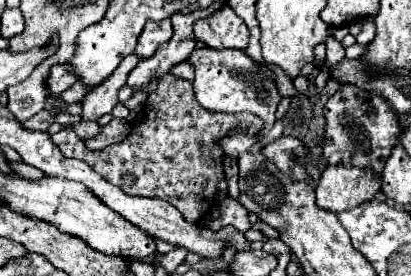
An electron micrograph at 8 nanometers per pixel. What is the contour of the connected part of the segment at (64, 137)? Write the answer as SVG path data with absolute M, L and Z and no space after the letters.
M173 74L159 80L157 90L151 92L144 105L145 118L135 122L131 134L125 136L121 144L111 144L109 148L93 152L87 150L83 140L69 130L57 132L53 142L67 158L87 162L97 174L119 186L125 194L169 200L185 220L197 222L209 214L217 198L217 184L225 180L225 152L219 140L229 136L233 128L257 136L263 128L261 118L253 114L209 112L197 104L191 84Z

